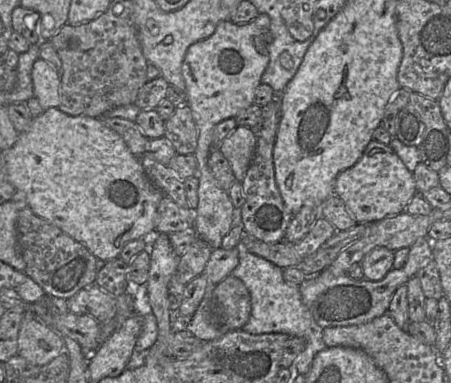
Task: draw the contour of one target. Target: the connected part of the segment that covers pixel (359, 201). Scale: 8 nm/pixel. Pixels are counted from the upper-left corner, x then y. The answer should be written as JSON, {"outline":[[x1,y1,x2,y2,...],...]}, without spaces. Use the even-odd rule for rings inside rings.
{"outline":[[372,139,361,158,337,175,334,193,343,201,357,224,370,224,406,211,417,191,413,173,394,150,389,145]]}

